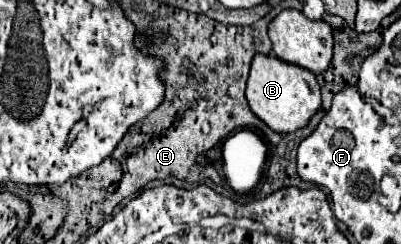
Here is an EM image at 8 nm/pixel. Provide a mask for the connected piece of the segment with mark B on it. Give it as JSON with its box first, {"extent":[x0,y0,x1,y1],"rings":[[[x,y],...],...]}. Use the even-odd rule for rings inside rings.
{"extent":[245,55,321,133],"rings":[[[255,55],[245,91],[249,109],[275,133],[293,133],[303,129],[321,109],[321,89],[315,75],[303,67],[279,61],[277,57]]]}

